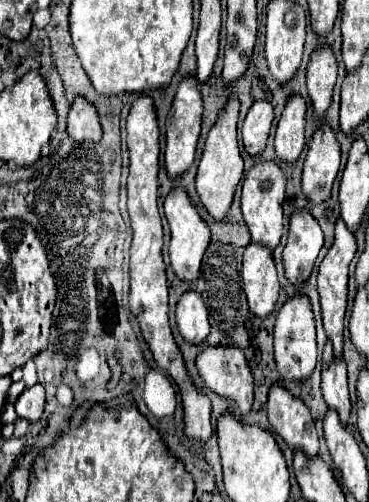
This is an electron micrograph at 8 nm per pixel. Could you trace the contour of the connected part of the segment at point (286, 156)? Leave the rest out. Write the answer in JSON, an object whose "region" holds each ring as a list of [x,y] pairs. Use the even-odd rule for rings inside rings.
{"region":[[[291,96],[277,124],[275,152],[277,152],[277,158],[281,158],[285,164],[297,162],[297,158],[305,148],[305,140],[303,140],[305,110],[307,110],[305,100],[301,96]]]}

